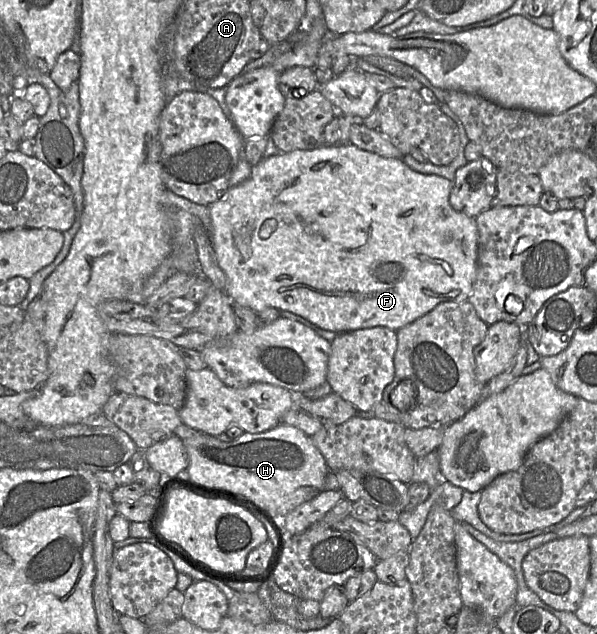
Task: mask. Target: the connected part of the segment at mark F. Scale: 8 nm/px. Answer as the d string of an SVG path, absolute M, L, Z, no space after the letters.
M337 144L333 146L322 146L320 148L304 151L294 150L288 153L278 153L275 156L268 158L262 158L262 160L252 167L250 176L242 183L229 187L220 198L213 204L209 205L209 211L211 215L211 241L213 244L213 250L216 256L216 260L219 268L225 275L227 282L227 296L232 300L235 306L249 308L255 313L263 311L266 308L273 307L279 311L288 311L293 314L299 315L316 326L335 332L336 334L354 331L358 329L373 328L373 327L387 327L394 330L395 332L403 328L406 325L419 319L426 313L433 310L438 304L443 302L464 302L467 301L472 290L476 279L477 273L477 257L478 257L478 238L479 232L476 224L476 219L467 216L455 210L449 201L450 193L453 187L453 182L445 177L438 175L429 175L419 173L411 169L401 158L386 158L376 153L369 152L360 149L352 144Z

